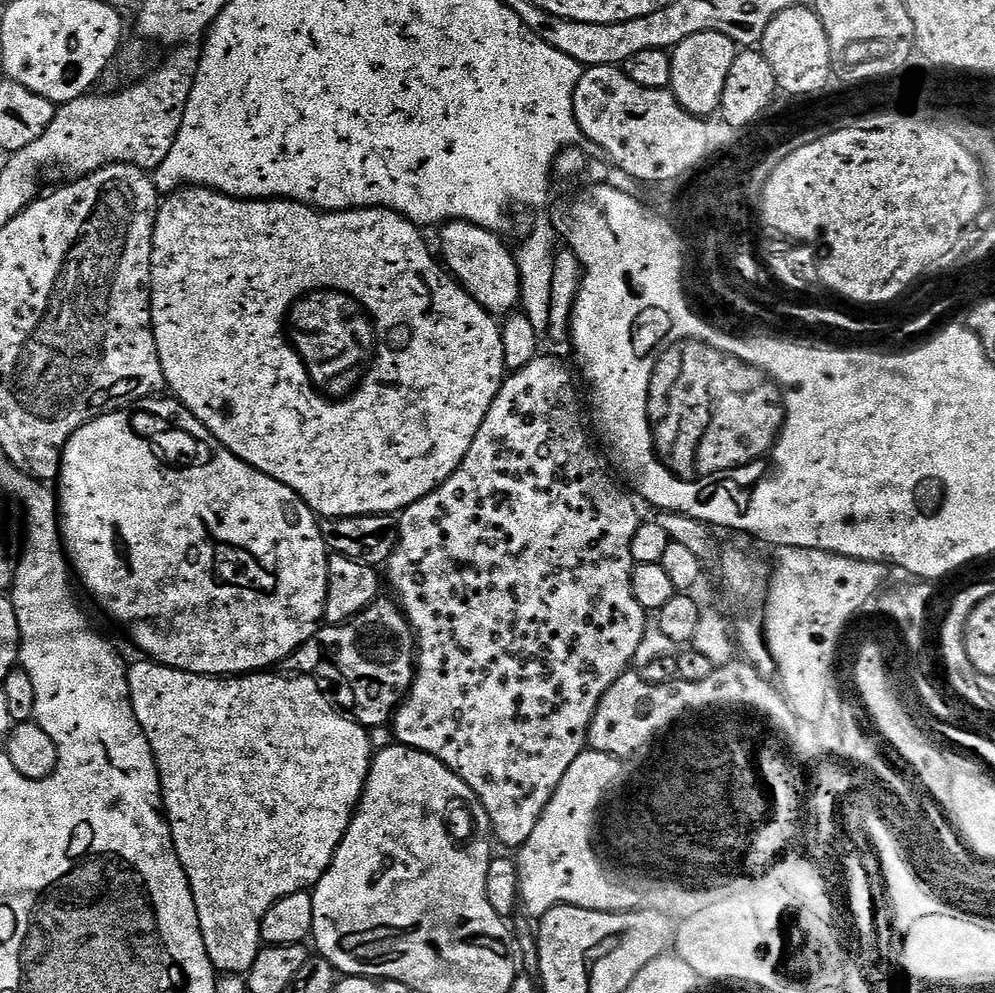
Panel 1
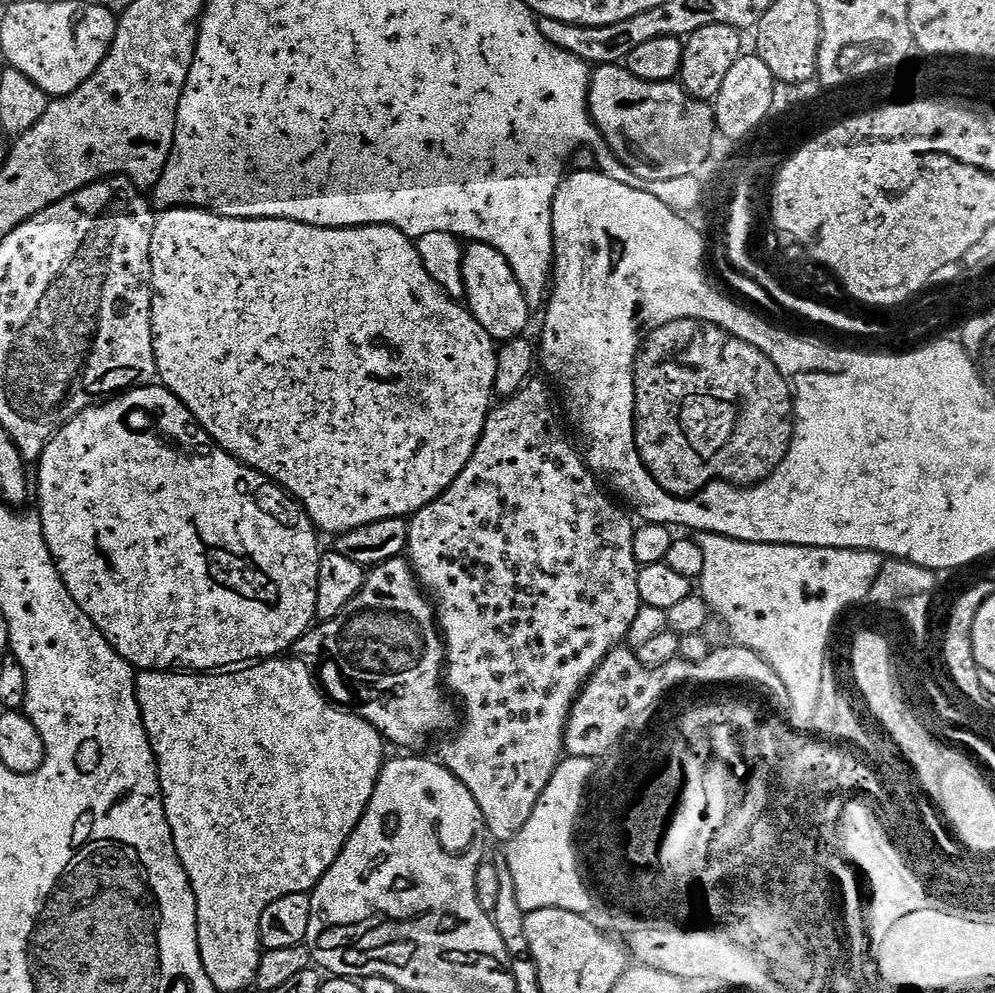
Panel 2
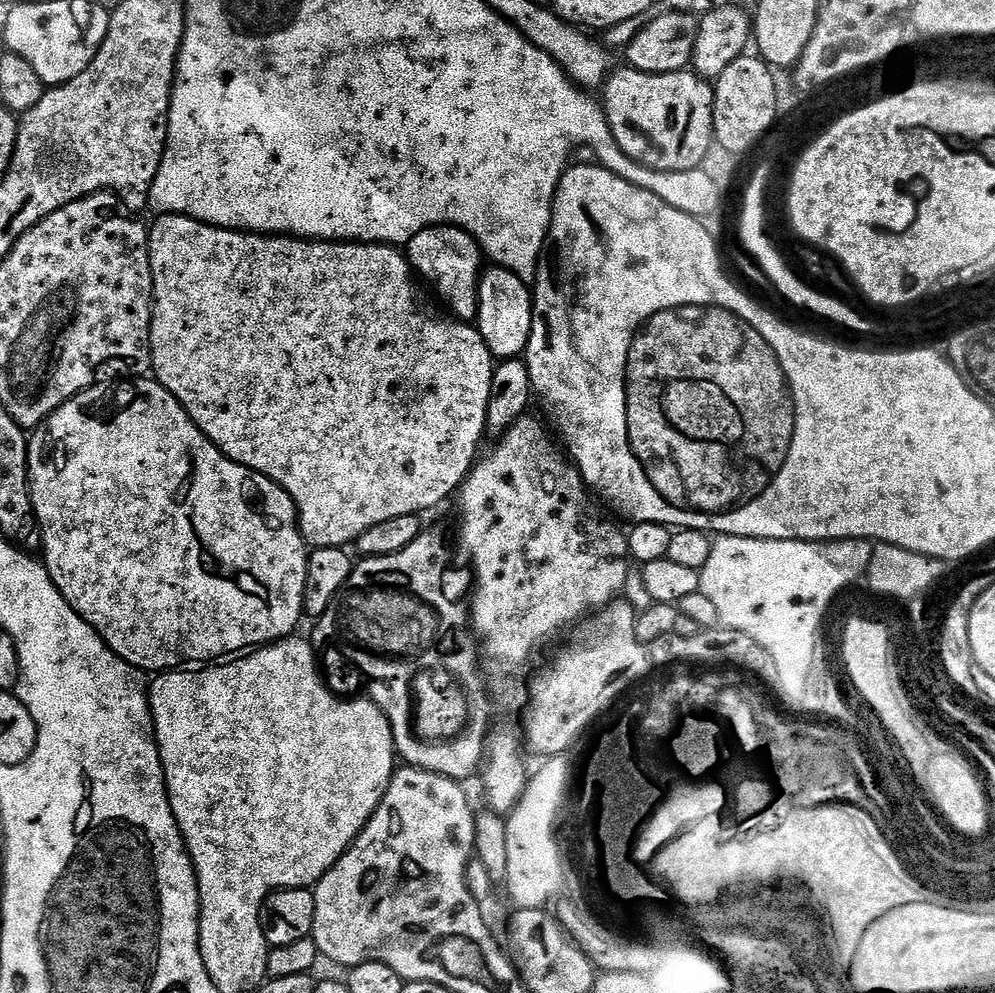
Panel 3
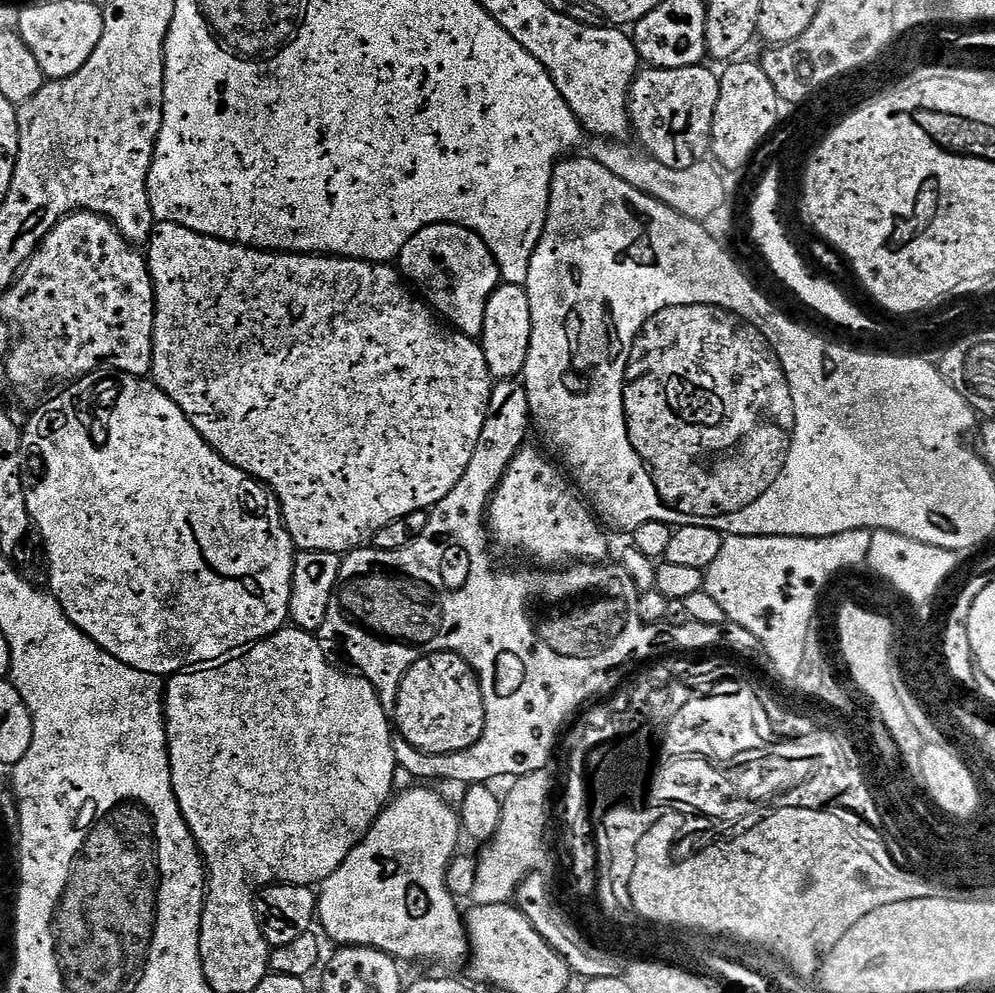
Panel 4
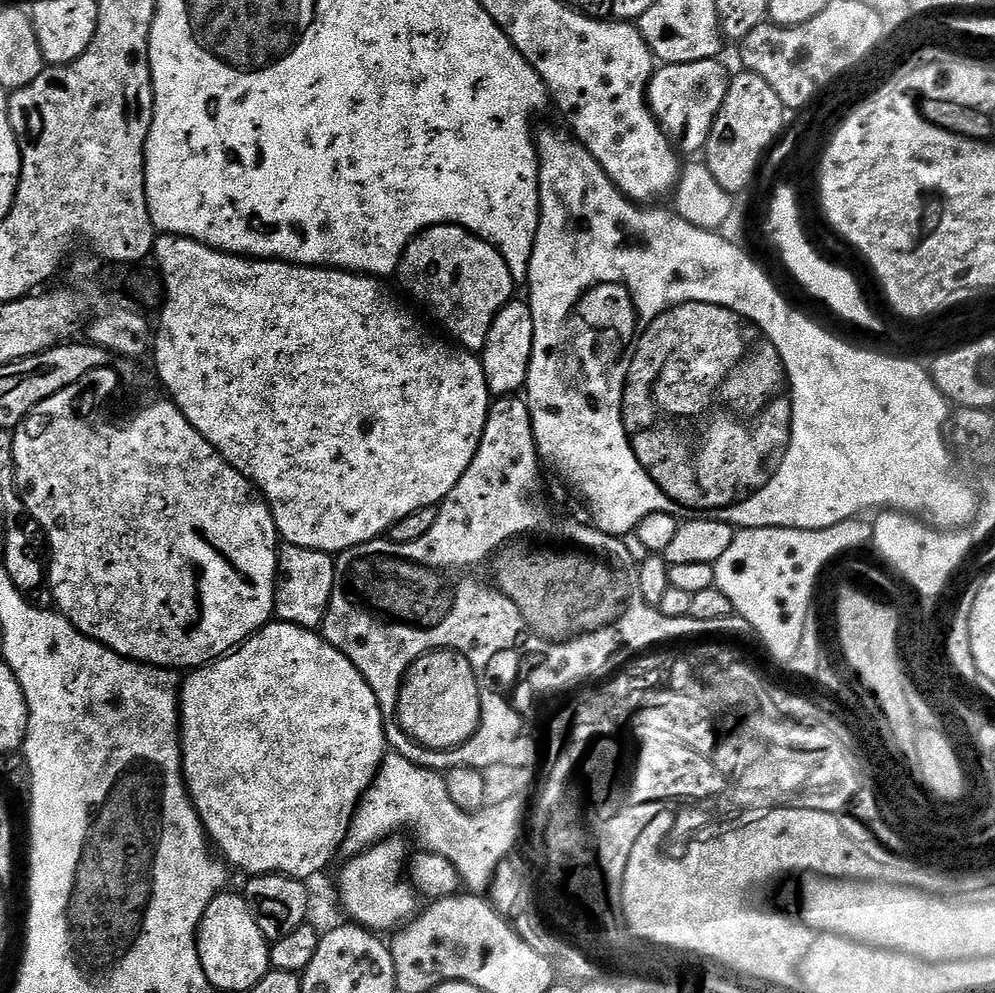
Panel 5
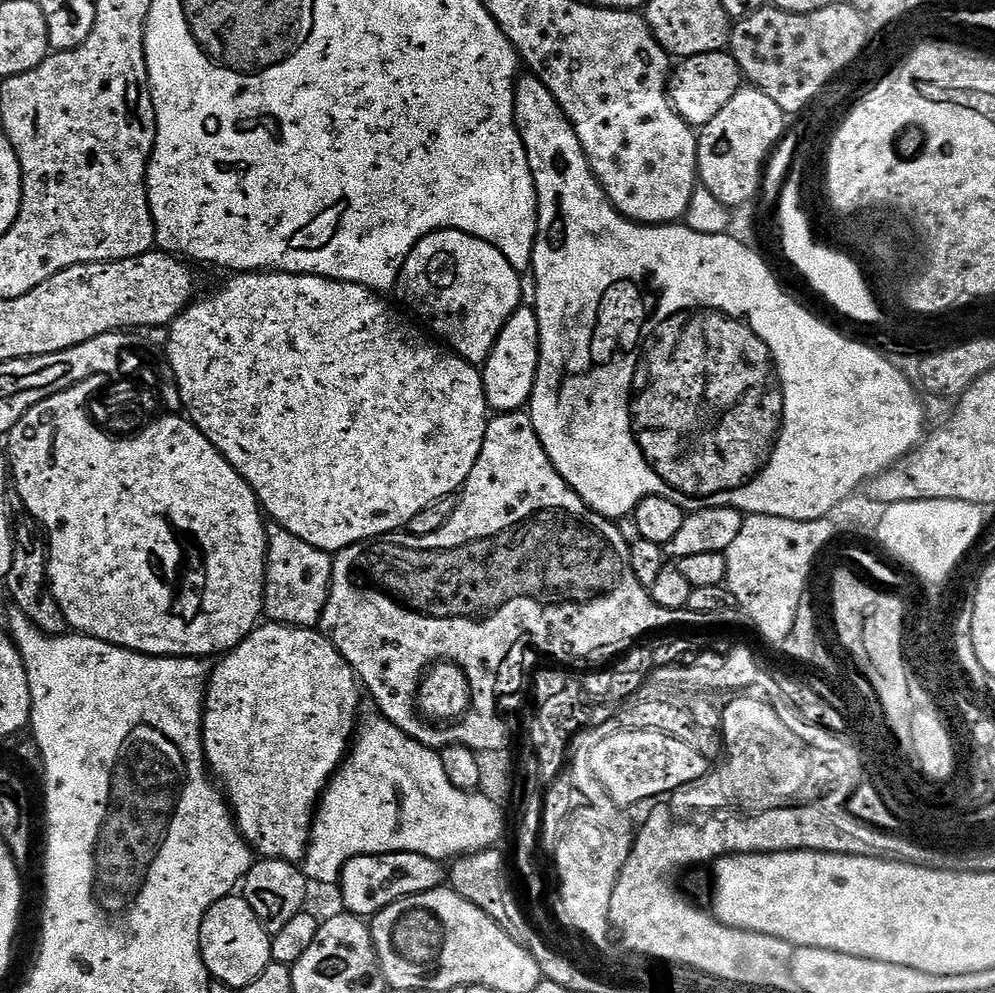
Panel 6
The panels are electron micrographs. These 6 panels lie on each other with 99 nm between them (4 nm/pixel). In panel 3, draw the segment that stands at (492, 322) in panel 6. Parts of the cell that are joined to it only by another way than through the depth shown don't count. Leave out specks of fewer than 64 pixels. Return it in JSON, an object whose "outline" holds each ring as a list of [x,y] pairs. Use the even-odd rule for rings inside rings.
{"outline":[[[440,224],[437,228],[427,228],[406,245],[408,263],[412,265],[417,273],[420,272],[432,283],[432,288],[448,303],[448,308],[453,317],[465,322],[476,319],[478,308],[478,292],[480,288],[480,277],[482,267],[482,253],[479,244],[470,235],[460,228],[454,228],[451,224]]]}

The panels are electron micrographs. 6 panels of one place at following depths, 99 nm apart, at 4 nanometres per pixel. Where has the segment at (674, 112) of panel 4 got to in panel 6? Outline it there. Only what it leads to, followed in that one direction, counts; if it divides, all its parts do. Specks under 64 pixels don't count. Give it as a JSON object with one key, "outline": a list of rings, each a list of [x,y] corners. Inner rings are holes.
{"outline":[[[725,50],[681,59],[668,81],[668,96],[676,113],[693,128],[700,130],[710,122],[710,118],[718,115],[718,110],[722,110],[734,94],[740,92],[741,87],[742,73],[738,62],[731,51]]]}

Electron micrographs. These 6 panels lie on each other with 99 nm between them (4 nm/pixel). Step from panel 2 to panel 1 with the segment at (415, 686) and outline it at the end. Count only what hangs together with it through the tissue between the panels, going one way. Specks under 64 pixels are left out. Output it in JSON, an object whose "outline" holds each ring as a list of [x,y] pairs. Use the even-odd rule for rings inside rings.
{"outline":[[[377,598],[366,610],[345,624],[321,627],[314,639],[308,640],[300,649],[285,658],[282,668],[288,674],[315,673],[316,655],[320,648],[328,651],[338,671],[344,675],[352,696],[352,719],[372,730],[393,719],[397,709],[404,703],[412,687],[416,671],[416,634],[395,599]]]}

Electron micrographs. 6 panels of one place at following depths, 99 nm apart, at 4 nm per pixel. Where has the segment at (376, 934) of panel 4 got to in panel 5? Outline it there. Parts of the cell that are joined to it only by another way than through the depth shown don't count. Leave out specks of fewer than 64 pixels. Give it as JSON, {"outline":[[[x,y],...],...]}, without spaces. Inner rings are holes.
{"outline":[[[389,838],[373,844],[359,856],[353,856],[348,865],[338,873],[340,906],[349,921],[377,934],[391,933],[417,915],[418,893],[406,876],[410,851],[404,838]]]}

